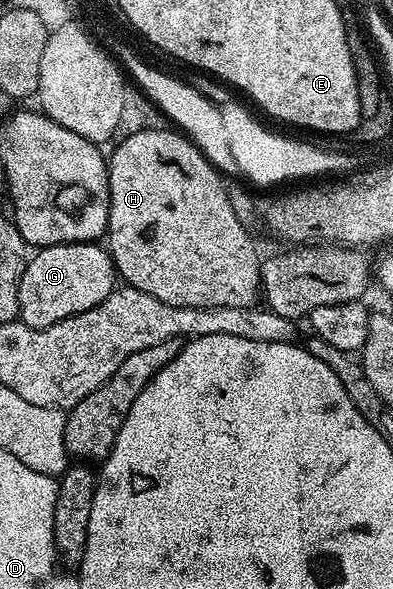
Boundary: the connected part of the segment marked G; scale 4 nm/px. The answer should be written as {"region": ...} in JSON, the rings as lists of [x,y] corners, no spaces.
{"region":[[[66,241],[60,245],[45,245],[30,254],[25,271],[19,284],[19,316],[34,329],[53,327],[53,323],[61,323],[61,319],[69,319],[82,309],[91,305],[100,305],[107,296],[117,288],[117,274],[111,254],[102,244],[93,241]]]}

